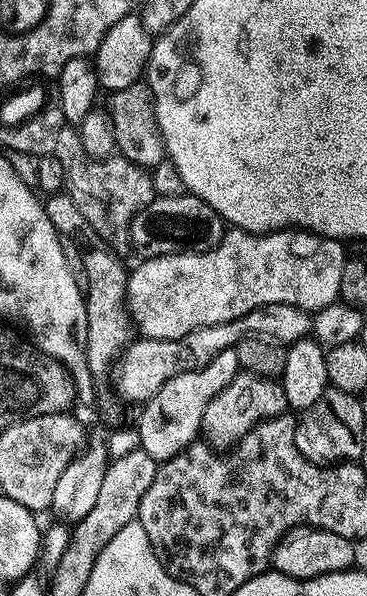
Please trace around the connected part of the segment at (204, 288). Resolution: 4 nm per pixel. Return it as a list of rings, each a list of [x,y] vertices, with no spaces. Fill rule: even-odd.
[[[229,227],[219,246],[208,252],[179,252],[173,256],[144,258],[136,269],[131,269],[128,278],[128,309],[139,335],[149,340],[182,338],[182,334],[190,334],[202,326],[237,320],[250,314],[250,310],[267,304],[298,306],[302,311],[314,314],[340,299],[338,285],[346,259],[344,248],[341,241],[303,230],[257,234]]]

